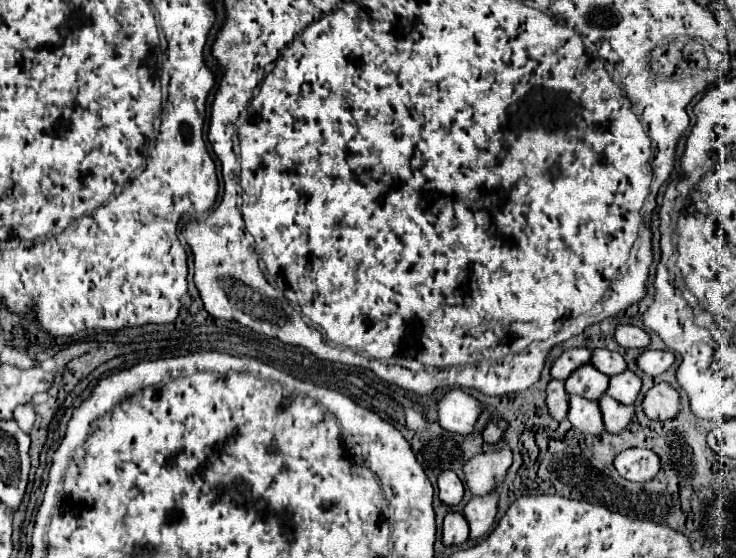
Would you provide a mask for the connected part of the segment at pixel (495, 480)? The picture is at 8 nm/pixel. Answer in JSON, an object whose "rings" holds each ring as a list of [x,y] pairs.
{"rings":[[[510,448],[476,454],[464,466],[466,484],[472,490],[472,494],[484,496],[484,494],[492,492],[504,480],[510,464],[512,464],[512,450]]]}

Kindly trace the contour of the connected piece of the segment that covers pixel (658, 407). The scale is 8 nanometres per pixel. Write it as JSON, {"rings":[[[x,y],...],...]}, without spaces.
{"rings":[[[658,382],[646,392],[642,410],[650,420],[674,418],[680,410],[680,396],[668,382]]]}

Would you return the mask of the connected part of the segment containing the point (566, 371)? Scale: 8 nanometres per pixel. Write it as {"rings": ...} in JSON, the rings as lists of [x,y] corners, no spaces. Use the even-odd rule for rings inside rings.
{"rings":[[[568,348],[564,350],[552,364],[550,368],[550,374],[552,378],[558,378],[558,380],[566,380],[578,366],[582,364],[588,364],[590,362],[590,350],[588,348]]]}

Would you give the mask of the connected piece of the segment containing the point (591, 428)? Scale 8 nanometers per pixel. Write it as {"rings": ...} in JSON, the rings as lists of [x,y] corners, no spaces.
{"rings":[[[570,396],[568,420],[572,426],[584,434],[600,434],[604,430],[604,422],[600,416],[600,406],[594,400],[586,400],[580,396]]]}

